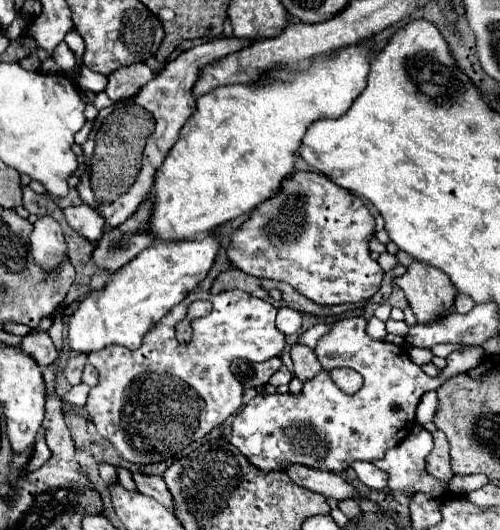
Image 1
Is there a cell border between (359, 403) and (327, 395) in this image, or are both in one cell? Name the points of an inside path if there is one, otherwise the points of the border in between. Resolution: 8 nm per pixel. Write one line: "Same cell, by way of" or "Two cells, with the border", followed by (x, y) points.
Same cell, by way of (343, 402)

